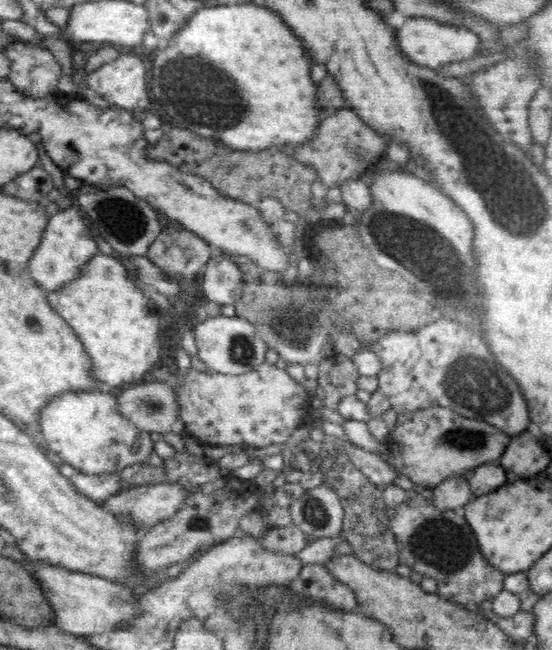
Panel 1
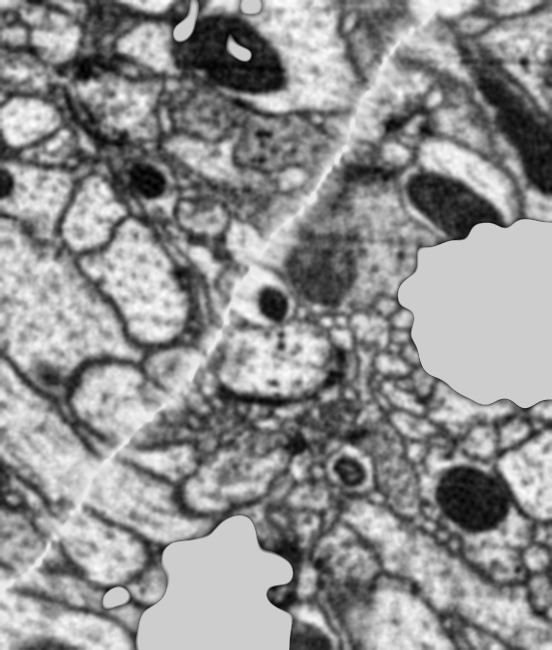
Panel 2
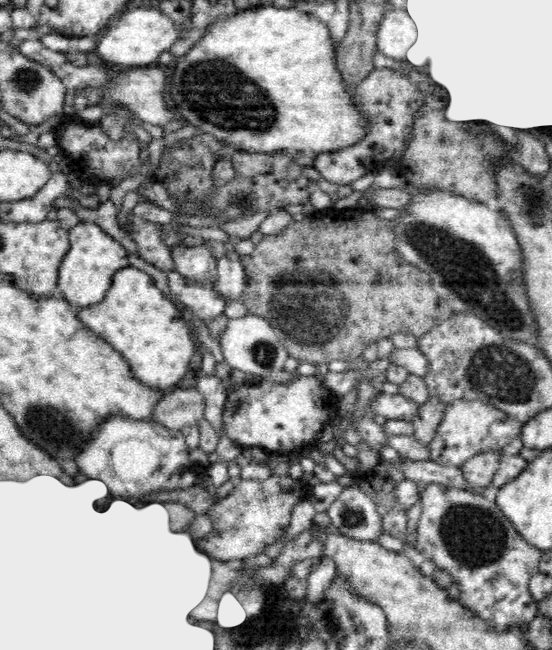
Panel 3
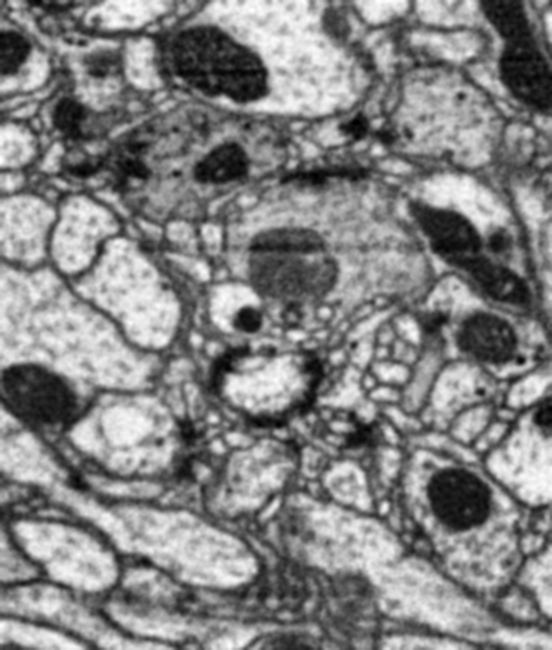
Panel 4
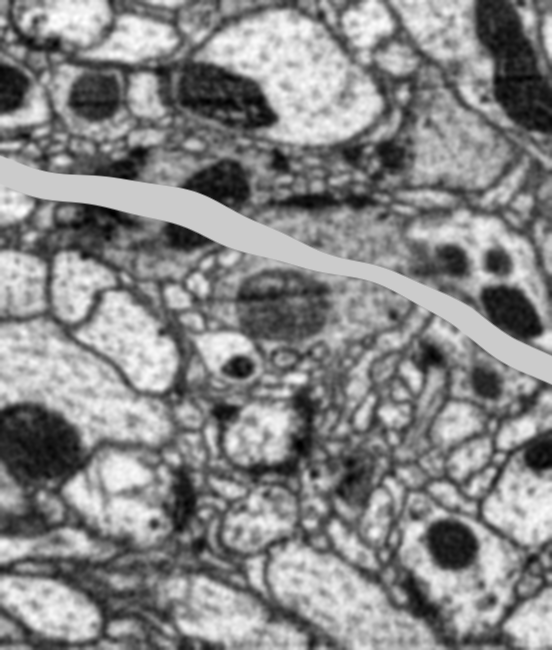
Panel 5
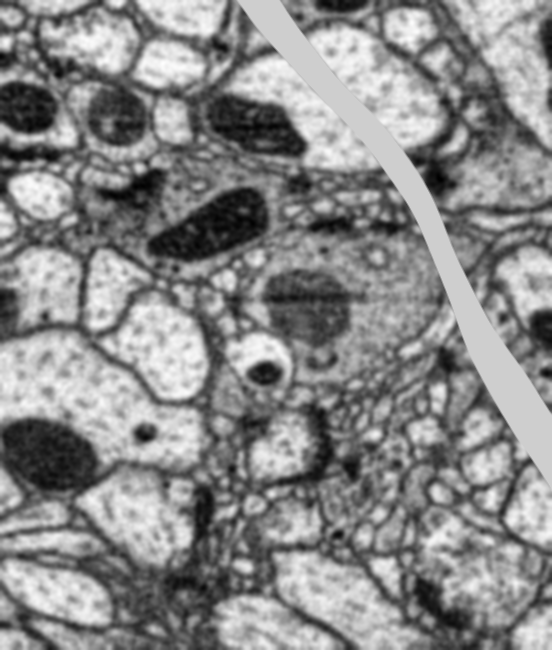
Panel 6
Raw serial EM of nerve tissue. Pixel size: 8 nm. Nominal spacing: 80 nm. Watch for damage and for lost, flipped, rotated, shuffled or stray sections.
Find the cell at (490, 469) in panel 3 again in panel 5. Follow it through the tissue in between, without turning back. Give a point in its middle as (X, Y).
(477, 454)

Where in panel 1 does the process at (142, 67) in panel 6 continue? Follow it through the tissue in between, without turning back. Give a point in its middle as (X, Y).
(122, 24)

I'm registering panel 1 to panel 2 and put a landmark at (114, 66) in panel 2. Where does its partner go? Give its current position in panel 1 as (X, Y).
(90, 104)

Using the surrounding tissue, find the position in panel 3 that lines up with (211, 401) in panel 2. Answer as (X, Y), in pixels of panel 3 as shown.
(207, 453)

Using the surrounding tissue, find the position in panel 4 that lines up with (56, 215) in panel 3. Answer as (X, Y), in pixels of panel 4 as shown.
(39, 182)

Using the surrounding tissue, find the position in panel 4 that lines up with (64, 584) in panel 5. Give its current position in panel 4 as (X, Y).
(74, 523)

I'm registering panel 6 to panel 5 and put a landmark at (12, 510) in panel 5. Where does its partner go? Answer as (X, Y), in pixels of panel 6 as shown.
(27, 514)

